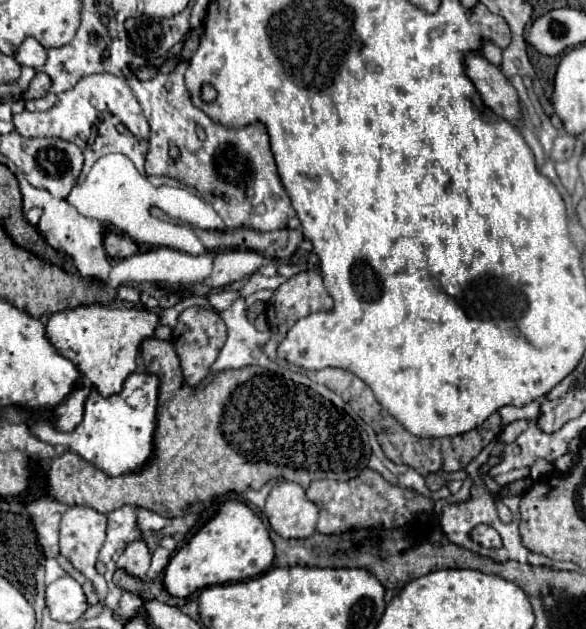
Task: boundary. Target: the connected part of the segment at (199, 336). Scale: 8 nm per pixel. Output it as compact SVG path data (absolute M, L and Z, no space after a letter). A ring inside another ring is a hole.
M187 308L181 316L177 326L173 328L173 336L171 336L171 344L175 346L179 358L181 358L181 368L183 368L183 376L185 382L189 386L197 386L209 372L211 364L215 362L221 346L225 344L227 338L227 330L225 324L221 320L221 316L215 310L207 310L207 308Z

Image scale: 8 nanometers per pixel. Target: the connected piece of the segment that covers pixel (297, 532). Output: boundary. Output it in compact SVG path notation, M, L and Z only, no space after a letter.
M277 482L263 512L281 538L309 538L317 528L319 510L295 482Z

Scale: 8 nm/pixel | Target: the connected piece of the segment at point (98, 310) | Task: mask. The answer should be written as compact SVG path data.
M89 304L79 306L71 310L57 312L47 322L47 336L51 344L71 362L75 362L81 368L81 386L69 394L65 404L61 404L53 412L53 420L57 430L71 432L83 418L83 404L91 392L91 388L97 388L101 396L113 396L121 392L121 386L129 374L135 372L135 362L139 354L139 346L145 338L151 338L155 334L155 328L159 326L159 316L145 308L112 308L103 304Z

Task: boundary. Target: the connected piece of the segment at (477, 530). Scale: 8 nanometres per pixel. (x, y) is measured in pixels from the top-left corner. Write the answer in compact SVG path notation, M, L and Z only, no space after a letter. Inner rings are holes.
M477 524L471 530L471 540L481 544L483 548L501 548L501 538L499 538L497 530L487 524Z

